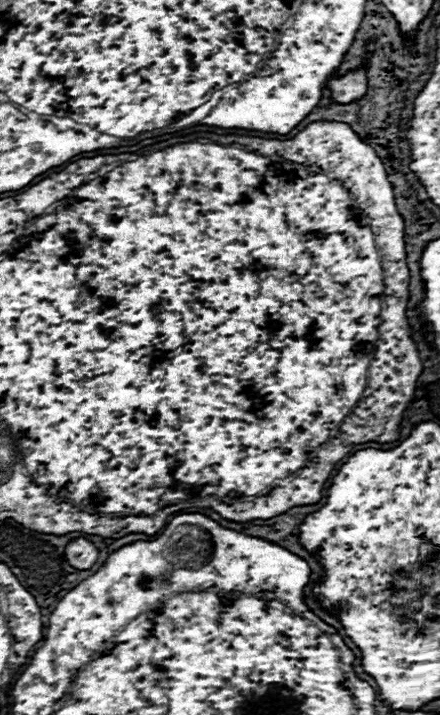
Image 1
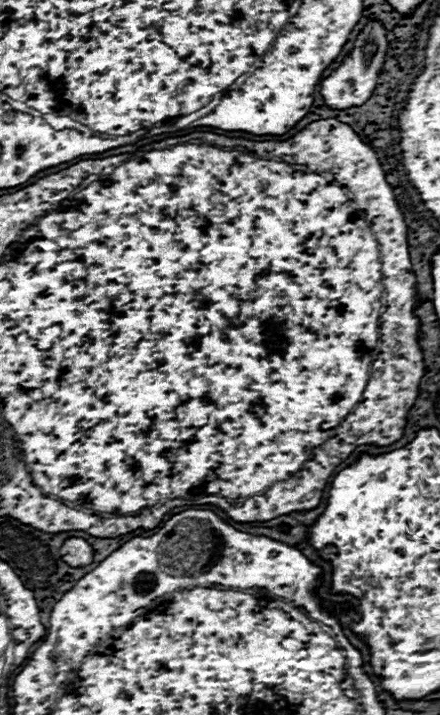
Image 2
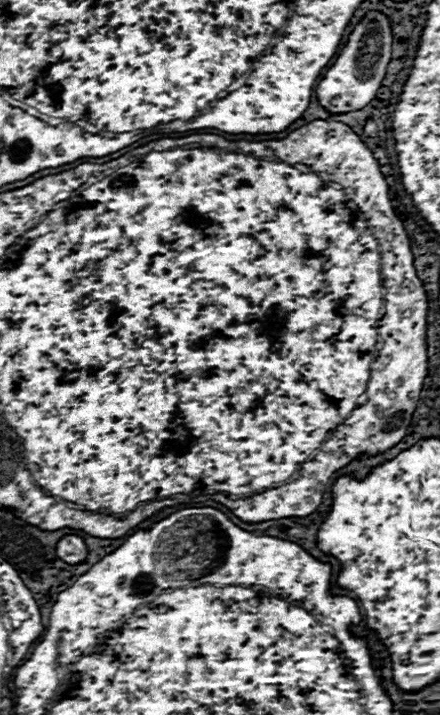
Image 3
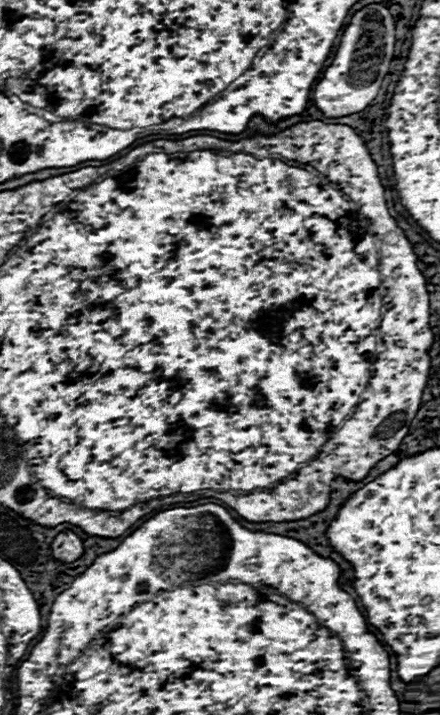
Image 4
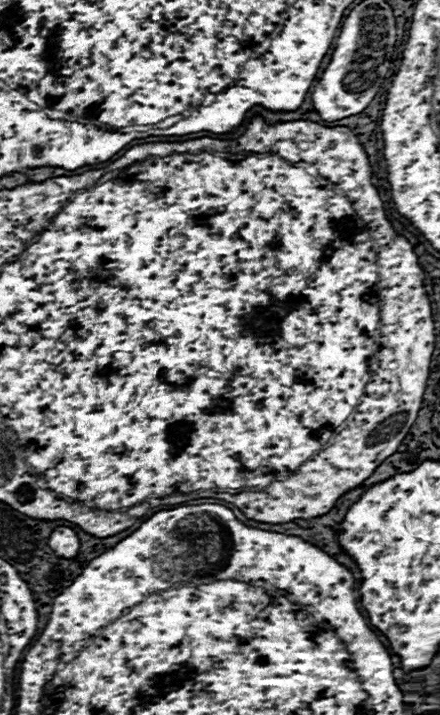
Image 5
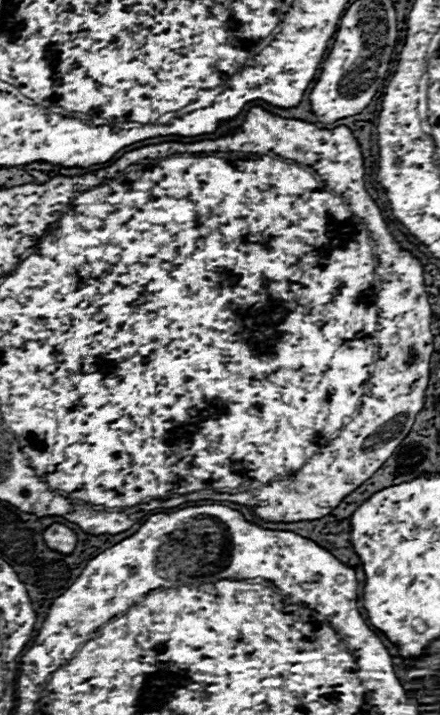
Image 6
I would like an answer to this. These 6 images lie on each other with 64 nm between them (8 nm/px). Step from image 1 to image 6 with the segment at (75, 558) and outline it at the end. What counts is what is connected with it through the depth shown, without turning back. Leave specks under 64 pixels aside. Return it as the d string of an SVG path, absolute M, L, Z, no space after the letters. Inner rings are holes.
M52 524L50 528L46 528L44 540L52 550L56 550L60 554L72 554L76 548L76 542L78 542L76 534L62 524Z

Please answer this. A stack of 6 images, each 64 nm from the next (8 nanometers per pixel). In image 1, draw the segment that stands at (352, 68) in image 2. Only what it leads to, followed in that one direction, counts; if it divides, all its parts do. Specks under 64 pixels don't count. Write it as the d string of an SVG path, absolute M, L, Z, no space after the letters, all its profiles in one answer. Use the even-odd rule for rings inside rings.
M348 72L340 78L334 78L328 82L328 88L332 92L332 98L346 104L356 98L362 98L368 90L368 80L364 72Z

